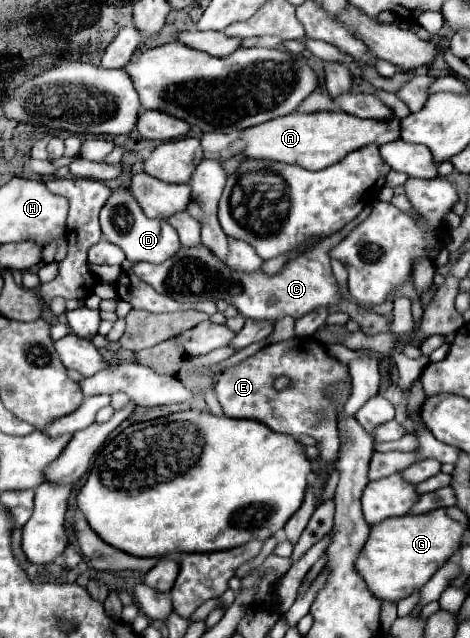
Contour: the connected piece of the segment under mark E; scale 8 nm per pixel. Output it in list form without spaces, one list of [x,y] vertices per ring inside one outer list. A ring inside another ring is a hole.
[[[292,338],[268,344],[254,356],[226,368],[218,376],[216,394],[224,414],[230,418],[252,418],[266,424],[274,432],[290,436],[306,434],[316,438],[320,458],[314,470],[318,470],[320,462],[334,460],[340,450],[340,432],[336,424],[338,410],[334,406],[334,398],[330,398],[326,390],[334,386],[334,382],[350,382],[346,366],[348,364],[330,356],[324,344],[316,338]],[[278,376],[288,376],[292,384],[284,390],[276,390],[274,380]]]

